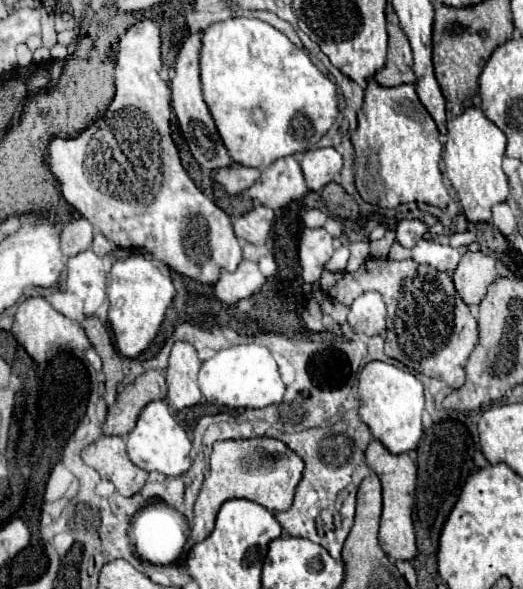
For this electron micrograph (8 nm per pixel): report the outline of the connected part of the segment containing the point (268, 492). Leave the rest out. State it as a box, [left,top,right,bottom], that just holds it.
[192,437,304,541]

